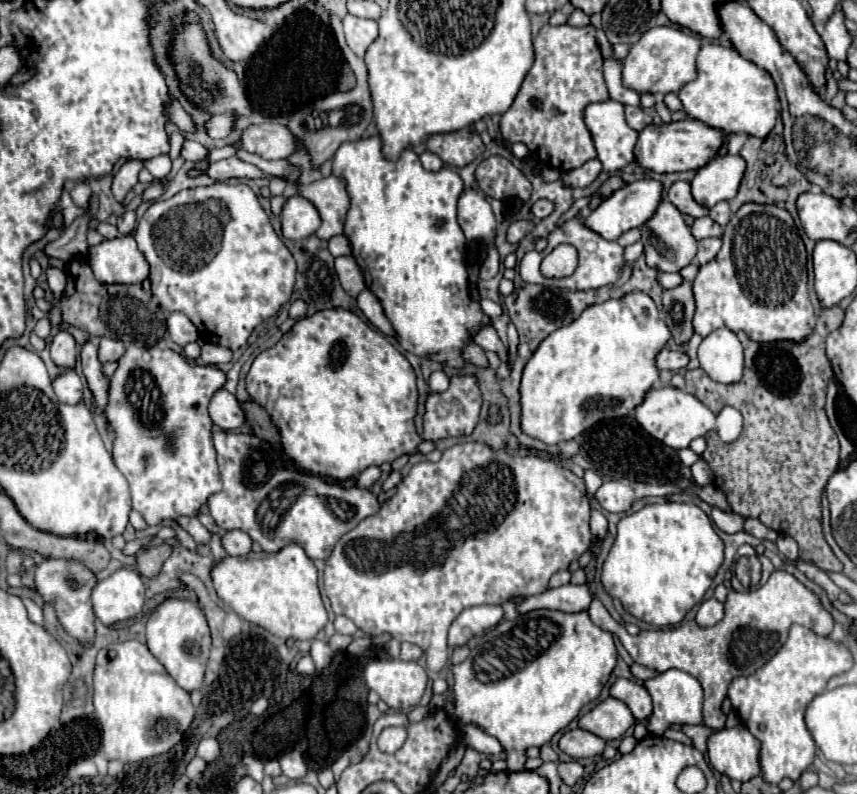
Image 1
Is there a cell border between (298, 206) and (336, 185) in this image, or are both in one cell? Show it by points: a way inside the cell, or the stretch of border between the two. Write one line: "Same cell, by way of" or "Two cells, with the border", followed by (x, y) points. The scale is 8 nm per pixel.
Two cells, with the border (298, 194), (308, 199), (319, 213), (321, 225), (319, 230), (314, 233), (314, 236)

